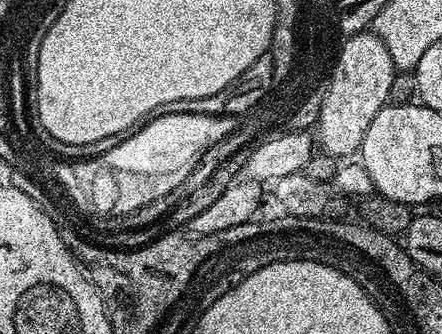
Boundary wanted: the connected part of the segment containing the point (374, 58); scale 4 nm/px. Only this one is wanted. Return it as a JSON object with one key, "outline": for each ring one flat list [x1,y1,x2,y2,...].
{"outline":[[374,31,350,34,339,48,320,105,317,145,324,154,336,159,351,159,362,150,369,123,373,123,377,111,392,100,390,88,396,72,385,43,381,43]]}

